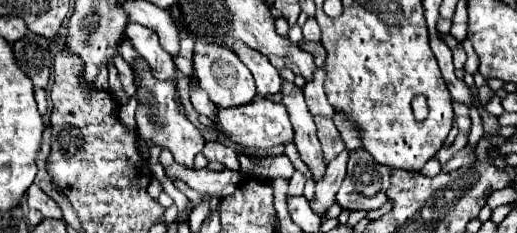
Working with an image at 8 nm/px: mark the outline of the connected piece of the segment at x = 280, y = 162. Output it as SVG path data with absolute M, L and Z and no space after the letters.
M238 154L237 156L241 167L241 174L254 175L258 178L269 179L283 177L289 179L293 175L293 163L285 155L276 157L248 157L247 155Z

